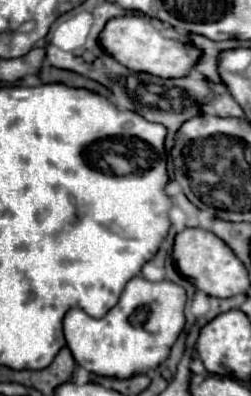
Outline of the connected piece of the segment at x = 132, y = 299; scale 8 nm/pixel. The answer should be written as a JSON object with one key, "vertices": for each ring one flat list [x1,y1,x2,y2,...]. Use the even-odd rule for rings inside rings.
{"vertices":[[135,276,127,282,119,302,103,318,91,318,81,308,71,308,65,314,63,332,67,346,75,362,97,376,127,380,139,374,147,374,167,360,171,346,181,334,185,326,185,302,187,294,179,284,171,280,149,282,143,276],[139,308,149,310,149,316,143,324,129,320]]}

